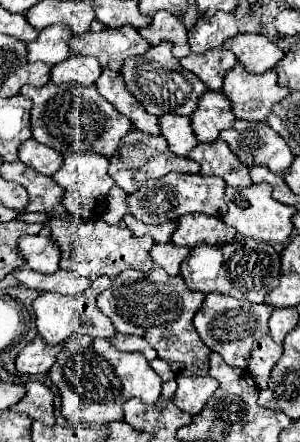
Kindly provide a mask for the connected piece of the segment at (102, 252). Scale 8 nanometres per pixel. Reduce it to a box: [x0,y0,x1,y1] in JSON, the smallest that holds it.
[49,218,155,280]

